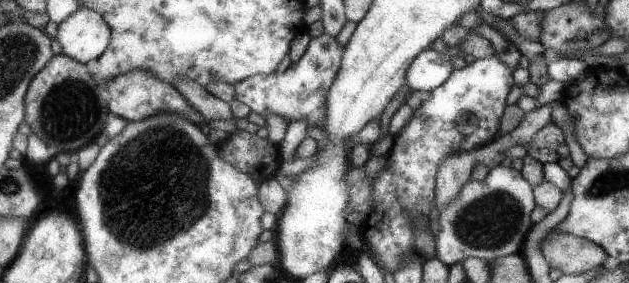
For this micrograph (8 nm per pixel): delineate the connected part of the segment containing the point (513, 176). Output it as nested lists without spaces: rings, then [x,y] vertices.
[[[500,165],[490,168],[482,181],[469,179],[454,200],[430,216],[435,258],[450,266],[466,258],[490,262],[521,253],[524,238],[532,227],[529,218],[535,206],[532,188],[519,171]]]

